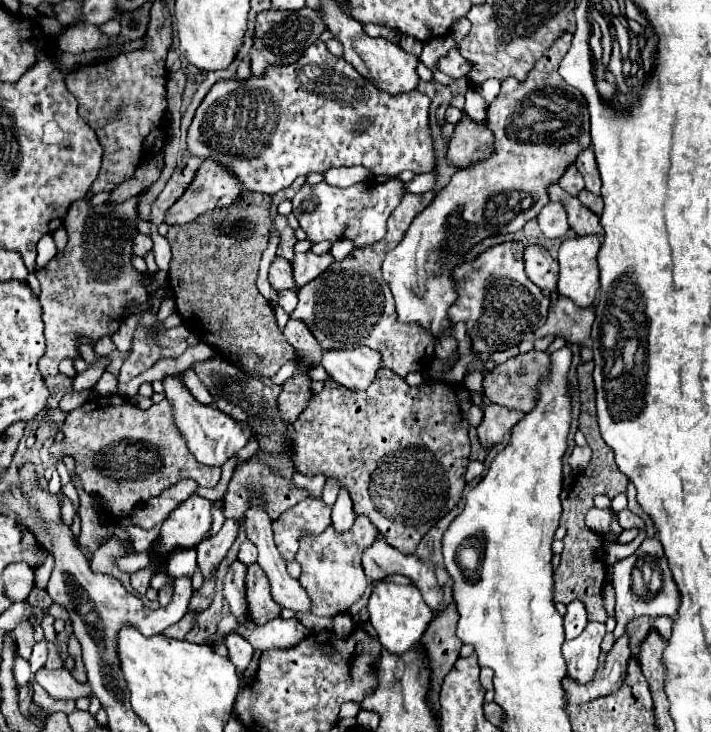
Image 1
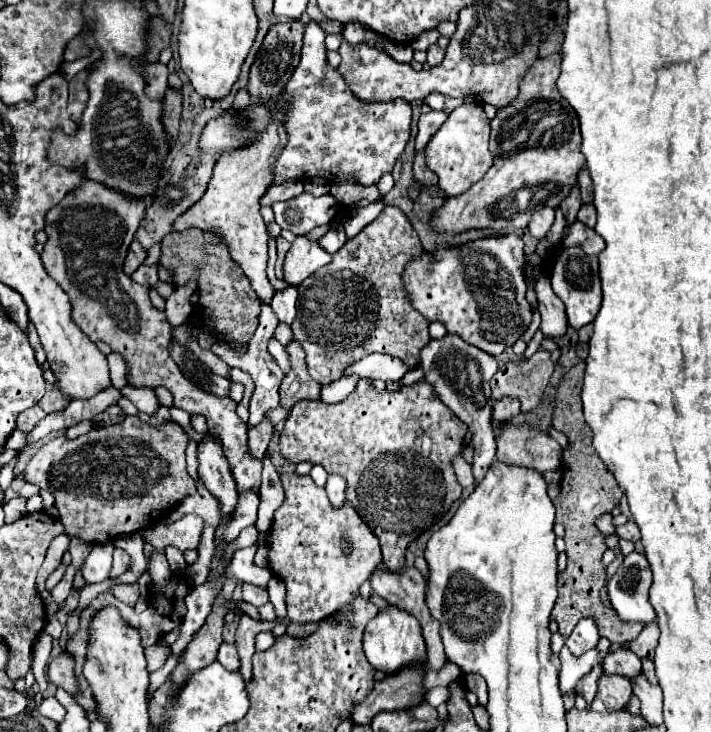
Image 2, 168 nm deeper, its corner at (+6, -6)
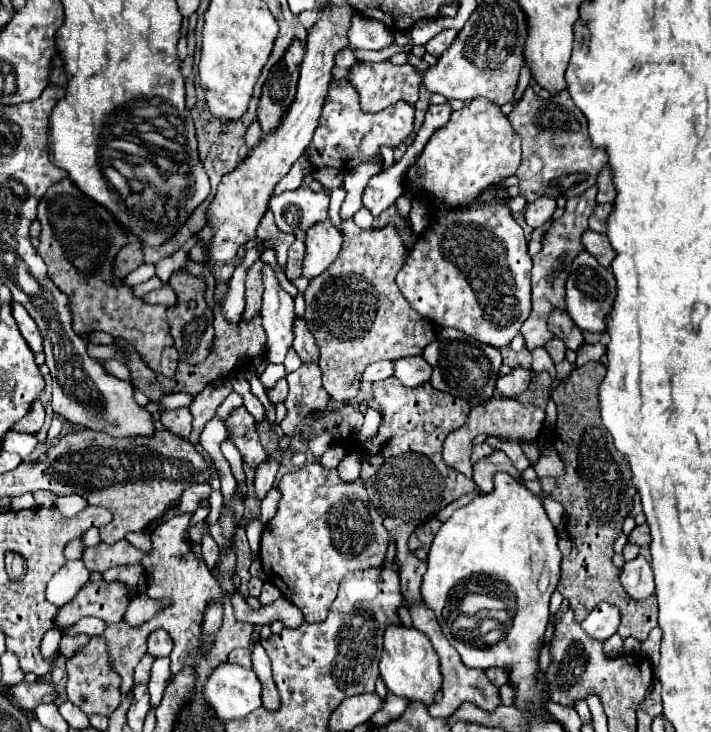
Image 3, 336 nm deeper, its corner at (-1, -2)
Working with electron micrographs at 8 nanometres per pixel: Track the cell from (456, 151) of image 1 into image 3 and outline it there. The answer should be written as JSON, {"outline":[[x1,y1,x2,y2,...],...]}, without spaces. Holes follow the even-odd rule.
{"outline":[[475,98,471,100,467,106,463,106,461,110,453,112,449,122,445,126,441,126,441,130,435,130,433,132,433,138,429,138,429,142,425,144,423,152,417,156,415,164,405,172,405,178,403,178,403,188,409,188,417,198,425,198,431,206,433,206,433,212,429,216,429,226,427,230,419,236,411,256,407,258,407,262,403,264,403,268,399,270,397,274,397,286,401,288,403,296,407,298,407,302,425,318,429,318,433,324,437,326,451,326,451,328,457,328,461,330,463,334,475,338,477,342,483,342,483,344,491,344,495,348,501,348,501,346,507,346,521,330,521,324,527,320,529,312,531,312,531,284,527,280,525,284,525,272,529,272,531,276,531,256,527,254,527,240,523,236,523,230,521,226,513,220,511,216,511,208,507,206,507,192,505,192,505,186,501,186,501,182,509,176,513,176,517,172,521,164,521,136,513,130,513,126,509,126,509,118,499,110,497,104,489,102,487,98],[485,190,495,190,495,198,489,200,489,202,479,202,479,196,485,192]]}

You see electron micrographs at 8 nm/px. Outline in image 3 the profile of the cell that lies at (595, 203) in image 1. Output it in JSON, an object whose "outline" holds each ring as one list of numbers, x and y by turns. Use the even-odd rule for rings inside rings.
{"outline":[[599,204,595,208,595,214,589,218,589,228,593,232,605,234,607,232,607,216,611,214,611,210,613,210,613,204]]}

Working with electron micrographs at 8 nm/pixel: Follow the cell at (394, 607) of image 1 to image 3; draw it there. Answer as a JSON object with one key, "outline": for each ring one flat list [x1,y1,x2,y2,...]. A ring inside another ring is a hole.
{"outline":[[405,626,387,628,385,648,379,660,379,674,391,694,407,698,409,702,423,702,425,706,431,706,435,702,435,694,441,690,437,652,433,650,429,638,415,628,405,628]]}

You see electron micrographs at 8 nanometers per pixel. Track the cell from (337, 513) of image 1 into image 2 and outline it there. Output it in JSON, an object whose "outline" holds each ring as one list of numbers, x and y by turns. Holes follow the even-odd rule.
{"outline":[[338,474,334,476,328,476,328,484,326,484,326,492,328,492,328,498,332,502,332,506,338,506,342,508,346,504,346,496,344,496,344,488,346,488,346,480]]}

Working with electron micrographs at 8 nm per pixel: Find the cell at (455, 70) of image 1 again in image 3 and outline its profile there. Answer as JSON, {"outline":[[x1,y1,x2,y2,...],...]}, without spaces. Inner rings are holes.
{"outline":[[443,30,443,32,439,32,435,38,431,38,431,40,425,44,425,50,427,50,429,54,433,54,433,56,439,58,439,56,451,46,451,42,455,40,455,36,457,36,455,30]]}

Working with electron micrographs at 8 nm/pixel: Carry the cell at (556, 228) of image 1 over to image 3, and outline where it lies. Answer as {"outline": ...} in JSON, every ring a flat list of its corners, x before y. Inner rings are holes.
{"outline":[[539,198,537,202,527,204,527,208,525,208,525,222,531,228,537,228,537,226,545,224,551,218,553,212,555,212,555,200,553,198]]}

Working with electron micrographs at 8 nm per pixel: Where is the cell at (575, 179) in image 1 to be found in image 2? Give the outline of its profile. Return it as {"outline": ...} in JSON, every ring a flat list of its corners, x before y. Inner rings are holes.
{"outline":[[574,186,574,190,570,190,570,194,560,202,560,210,564,212,564,218,566,218,568,224,576,220,576,212,578,212,580,206,582,206,580,190,578,190,578,186]]}

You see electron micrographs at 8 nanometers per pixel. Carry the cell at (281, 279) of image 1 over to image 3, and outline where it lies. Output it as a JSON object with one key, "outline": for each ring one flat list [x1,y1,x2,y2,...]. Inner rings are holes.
{"outline":[[301,318,295,320,295,342,293,342,293,348,297,350,297,354,299,354,303,364,317,364,319,362,319,350,317,350,315,338,309,332,305,320,301,320]]}

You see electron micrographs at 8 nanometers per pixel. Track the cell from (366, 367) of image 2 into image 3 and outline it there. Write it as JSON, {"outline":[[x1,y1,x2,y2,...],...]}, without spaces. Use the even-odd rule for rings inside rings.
{"outline":[[423,356,413,358,399,358,395,360,395,378,401,380,403,386,421,386,421,382,429,382,431,366,425,362]]}

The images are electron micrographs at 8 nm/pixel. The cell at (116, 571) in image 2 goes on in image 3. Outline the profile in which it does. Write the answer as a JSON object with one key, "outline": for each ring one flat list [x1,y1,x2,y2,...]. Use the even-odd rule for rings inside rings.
{"outline":[[133,564,133,566,115,566,109,568,103,578,109,582,125,582,125,586,129,586,129,590,137,588,137,580,143,576,143,566,141,564]]}

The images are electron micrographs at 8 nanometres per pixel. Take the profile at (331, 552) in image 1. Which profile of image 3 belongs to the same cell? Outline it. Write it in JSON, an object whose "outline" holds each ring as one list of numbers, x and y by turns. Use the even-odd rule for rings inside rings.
{"outline":[[319,462,305,464,297,472,289,472,277,484,281,500,277,514,267,522,261,538,261,566,265,562,267,580,281,590,289,602,293,602,305,616,305,622,321,622,327,618,331,602,337,598,337,588,347,572,363,568,379,568,385,560,389,534,377,514,375,506,369,506,369,496,361,480,341,482,337,470,325,470]]}

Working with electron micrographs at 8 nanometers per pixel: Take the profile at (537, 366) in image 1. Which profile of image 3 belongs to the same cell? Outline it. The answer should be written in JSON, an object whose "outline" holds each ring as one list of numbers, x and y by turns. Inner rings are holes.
{"outline":[[553,338,547,346,547,352,551,354,551,358,553,358,553,362,561,362,561,360,565,360,565,344,559,340,559,338]]}

